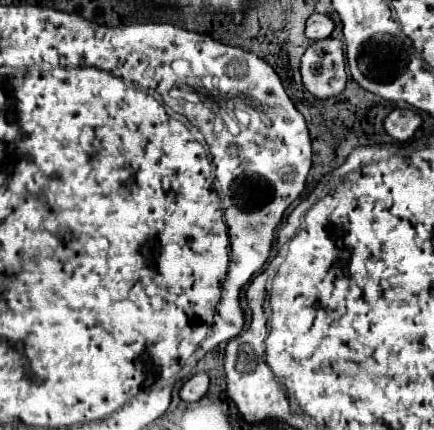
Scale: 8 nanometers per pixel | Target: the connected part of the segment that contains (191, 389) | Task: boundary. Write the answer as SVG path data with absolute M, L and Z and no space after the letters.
M194 374L194 376L188 378L188 380L184 382L184 386L180 388L180 398L182 398L184 402L198 402L198 400L206 394L208 384L210 384L208 374Z

